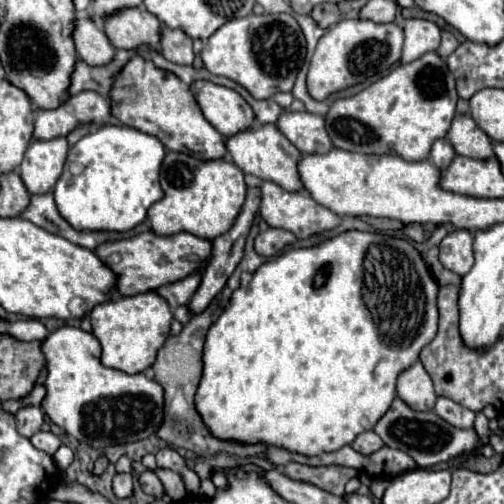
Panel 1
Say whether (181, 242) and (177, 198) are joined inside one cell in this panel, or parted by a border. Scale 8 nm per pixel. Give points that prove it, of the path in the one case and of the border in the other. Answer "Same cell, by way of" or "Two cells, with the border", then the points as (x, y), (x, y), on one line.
Two cells, with the border (151, 230), (154, 230), (154, 233), (158, 235), (165, 236), (172, 236), (181, 232), (191, 233), (196, 237), (207, 239), (207, 242), (211, 242)

